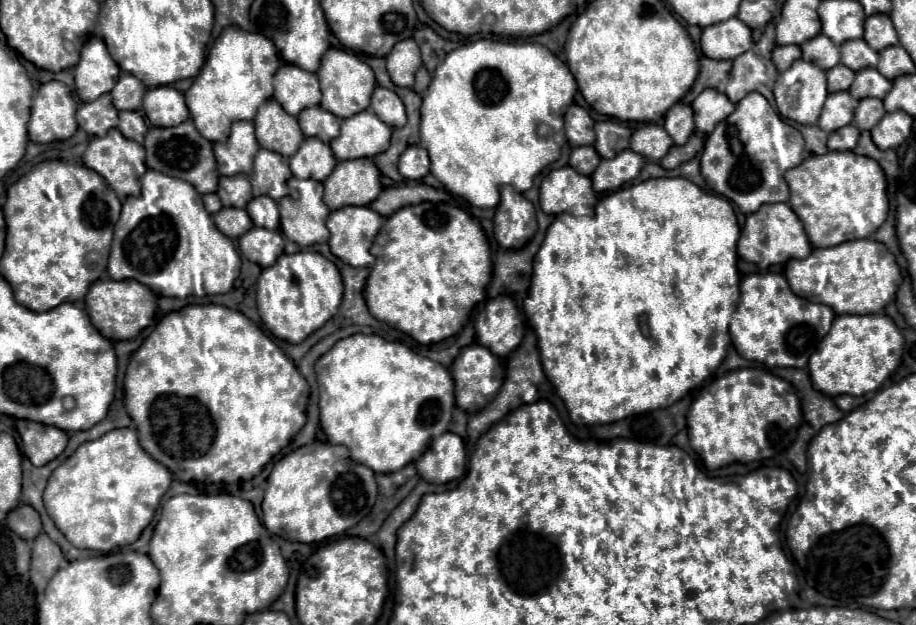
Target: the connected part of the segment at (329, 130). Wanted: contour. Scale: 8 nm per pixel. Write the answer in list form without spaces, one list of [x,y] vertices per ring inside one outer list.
[[[311,106],[311,108],[305,108],[299,116],[299,126],[303,128],[303,134],[305,136],[315,136],[323,142],[331,142],[335,136],[339,136],[339,124],[341,120],[323,110],[321,106]]]

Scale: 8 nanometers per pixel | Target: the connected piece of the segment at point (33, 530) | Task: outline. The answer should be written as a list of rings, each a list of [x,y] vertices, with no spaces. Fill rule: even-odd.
[[[19,504],[15,510],[7,514],[7,526],[19,534],[23,540],[33,542],[41,532],[41,518],[37,510],[29,504]]]

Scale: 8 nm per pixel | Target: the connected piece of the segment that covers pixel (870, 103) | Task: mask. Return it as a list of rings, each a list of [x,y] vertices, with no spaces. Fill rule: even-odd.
[[[863,98],[855,110],[855,126],[859,130],[871,130],[885,116],[883,100],[879,98]]]

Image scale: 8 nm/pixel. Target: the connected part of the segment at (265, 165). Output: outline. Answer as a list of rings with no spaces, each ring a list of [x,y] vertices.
[[[261,148],[255,156],[255,168],[251,174],[253,196],[271,196],[273,200],[287,196],[285,182],[291,176],[293,174],[289,170],[289,158]]]

